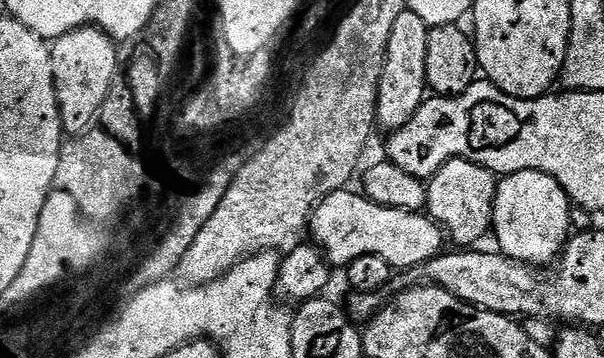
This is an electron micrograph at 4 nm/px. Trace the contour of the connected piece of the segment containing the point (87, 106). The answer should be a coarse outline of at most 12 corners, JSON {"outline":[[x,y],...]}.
{"outline":[[95,27],[55,38],[52,70],[65,134],[99,118],[118,72]]}

